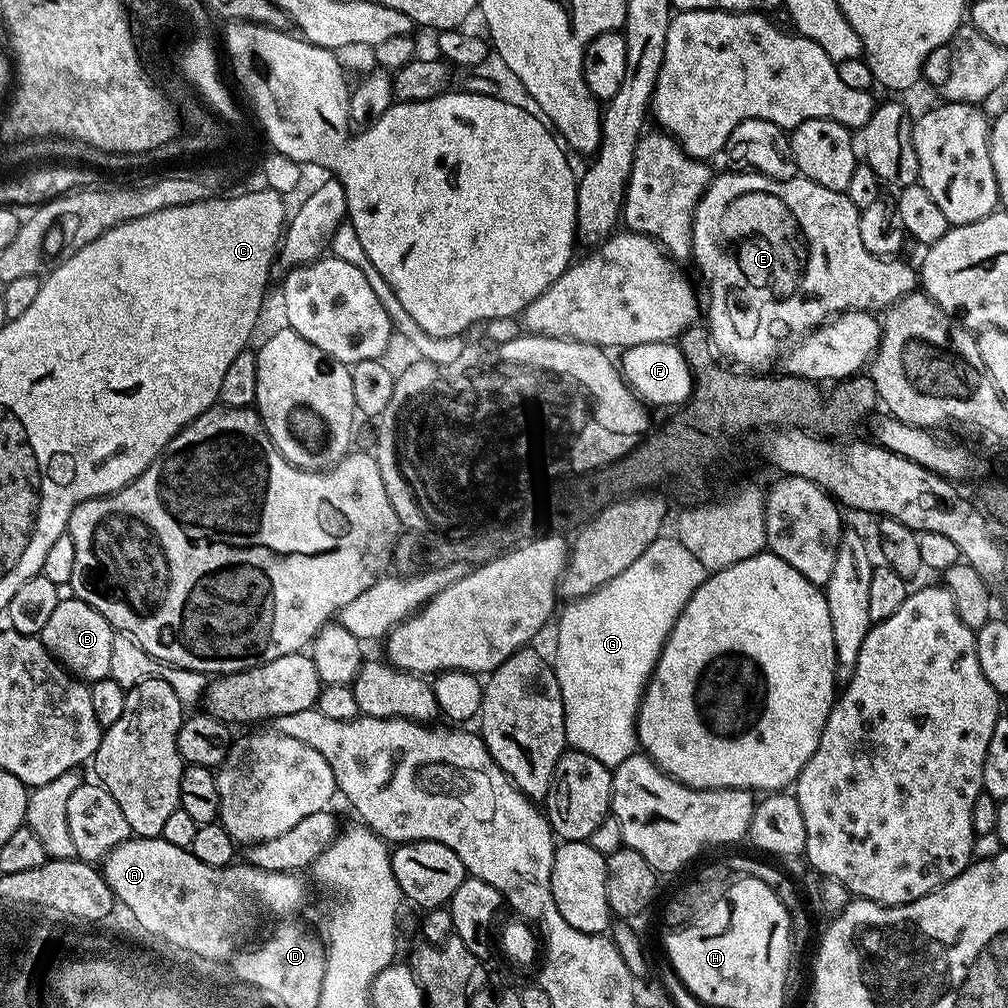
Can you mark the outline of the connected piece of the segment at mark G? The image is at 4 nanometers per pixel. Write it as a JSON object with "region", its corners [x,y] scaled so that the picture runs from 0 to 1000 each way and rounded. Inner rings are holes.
{"region":[[[656,530],[612,573],[584,590],[564,596],[564,600],[557,604],[548,660],[558,685],[563,736],[568,745],[585,748],[606,762],[630,749],[633,742],[632,704],[640,681],[681,597],[685,597],[687,590],[698,580],[699,574],[700,564],[688,550],[685,550],[685,546],[681,546],[678,535],[671,533],[670,536],[667,532]]]}

